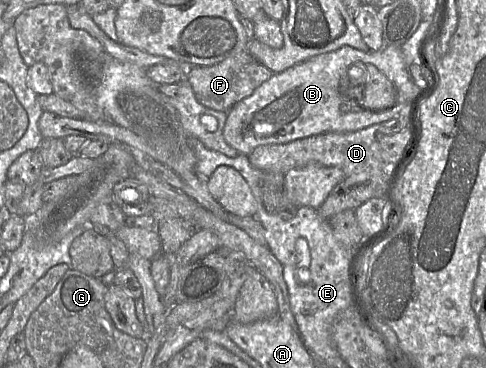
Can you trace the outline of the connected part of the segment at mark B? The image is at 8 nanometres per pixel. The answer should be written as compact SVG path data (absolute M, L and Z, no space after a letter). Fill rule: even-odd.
M385 45L381 50L364 52L364 51L361 51L359 49L355 49L355 48L350 47L350 46L343 46L343 47L337 49L335 51L331 51L328 53L323 53L323 54L314 56L314 57L312 57L312 58L310 58L304 62L301 62L301 63L298 63L294 66L291 66L291 67L287 68L286 70L281 71L279 73L273 73L273 75L268 80L264 81L259 87L257 87L250 96L237 102L228 111L225 125L223 127L223 136L224 136L225 141L231 147L236 149L239 152L239 154L249 155L256 147L261 146L261 145L283 144L283 143L288 143L288 142L294 141L296 139L301 139L301 138L305 138L305 137L309 137L309 136L313 136L313 135L318 135L318 134L323 134L323 133L329 133L329 132L344 133L344 132L358 131L358 130L364 129L366 127L372 126L374 124L388 121L388 120L398 116L399 114L407 114L406 110L408 108L408 103L414 97L414 95L416 94L418 89L419 88L417 87L417 85L413 82L413 80L410 77L410 74L409 74L408 69L407 69L407 65L406 65L405 58L404 58L401 47L392 46L392 45ZM355 62L362 62L364 64L374 65L381 72L383 72L386 75L386 77L391 81L391 83L393 84L394 89L396 91L396 102L394 103L394 105L390 109L386 109L384 111L372 111L372 110L369 110L369 109L362 107L358 102L355 101L355 95L357 95L357 92L352 93L353 90L356 90L355 88L353 88L351 90L351 96L350 96L350 93L349 93L347 88L350 85L353 85L353 80L352 79L350 80L348 77L348 75L349 75L348 74L348 68Z

